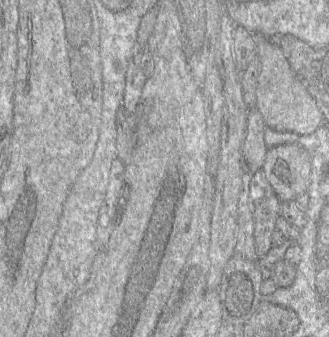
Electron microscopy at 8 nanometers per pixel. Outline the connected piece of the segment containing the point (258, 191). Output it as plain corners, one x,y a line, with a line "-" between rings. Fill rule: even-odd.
258,170
250,182
250,209
254,218
254,241
259,258
265,257
273,246
272,233
277,218
282,215
281,203
263,170

